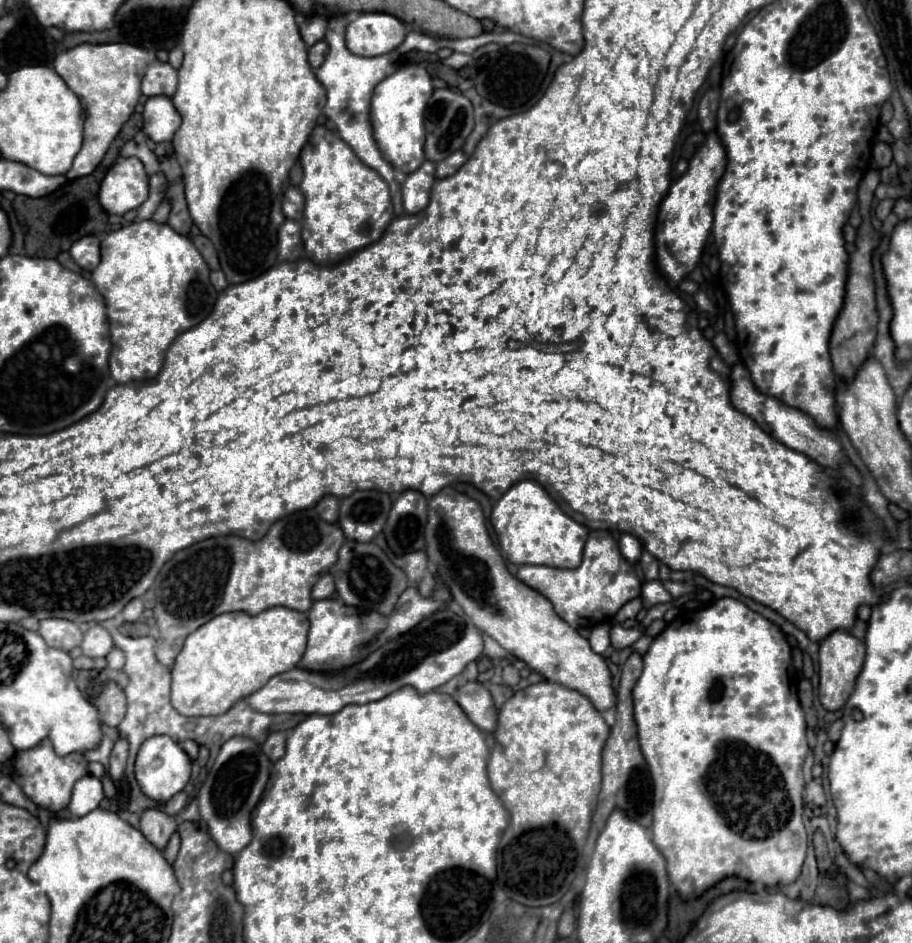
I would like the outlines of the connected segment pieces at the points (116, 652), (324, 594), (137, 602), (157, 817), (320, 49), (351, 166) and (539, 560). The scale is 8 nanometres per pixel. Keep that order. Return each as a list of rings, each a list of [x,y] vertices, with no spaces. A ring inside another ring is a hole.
[[[114,648],[114,650],[106,656],[106,660],[108,660],[108,668],[112,668],[112,670],[120,670],[120,668],[124,666],[124,662],[126,662],[126,658],[124,658],[124,654],[122,654],[120,648]]]
[[[324,574],[316,582],[316,586],[312,590],[312,598],[314,600],[324,600],[324,598],[332,598],[332,594],[334,594],[334,578],[332,578],[332,574]]]
[[[134,598],[134,600],[130,600],[130,602],[124,606],[122,618],[124,618],[126,622],[136,622],[136,620],[142,616],[142,612],[144,612],[144,602],[142,602],[142,598]]]
[[[148,808],[140,814],[140,832],[156,848],[164,848],[172,832],[176,832],[176,820],[158,808]]]
[[[320,40],[320,42],[316,42],[314,46],[308,48],[308,62],[310,62],[310,66],[312,66],[314,70],[320,68],[320,64],[322,64],[324,58],[326,58],[326,52],[328,52],[328,46],[326,46],[324,40]]]
[[[316,126],[312,130],[308,142],[300,152],[300,164],[302,160],[304,160],[304,178],[300,182],[300,190],[306,200],[302,218],[302,240],[306,256],[316,264],[332,264],[348,256],[350,252],[360,250],[370,242],[376,242],[386,230],[388,222],[392,220],[390,190],[384,178],[376,170],[360,162],[360,158],[352,152],[352,148],[346,146],[346,142],[342,142],[342,138],[336,132],[330,132],[324,126]]]
[[[516,482],[494,506],[492,526],[498,534],[501,555],[507,562],[544,564],[554,568],[576,568],[582,562],[588,528],[568,518],[538,482]]]

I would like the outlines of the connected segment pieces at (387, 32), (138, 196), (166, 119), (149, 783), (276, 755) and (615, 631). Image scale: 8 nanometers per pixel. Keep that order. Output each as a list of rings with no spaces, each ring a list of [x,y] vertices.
[[[386,12],[358,14],[346,28],[346,46],[358,56],[382,56],[406,38],[406,24]]]
[[[118,158],[102,178],[98,200],[108,214],[126,214],[148,198],[148,174],[138,158]]]
[[[152,96],[144,104],[144,132],[154,142],[168,142],[178,130],[182,118],[168,96]]]
[[[154,736],[154,738],[148,738],[140,746],[134,772],[136,772],[136,780],[138,780],[140,788],[142,788],[142,792],[148,798],[164,804],[188,784],[188,780],[190,780],[190,758],[180,748],[180,744],[174,742],[172,738],[168,738],[168,736]]]
[[[274,732],[274,734],[270,734],[270,736],[266,738],[266,742],[262,744],[262,752],[270,758],[272,764],[282,758],[284,750],[286,750],[286,734],[284,734],[284,732]]]
[[[620,624],[612,626],[612,630],[610,630],[610,640],[612,640],[612,646],[614,646],[614,648],[632,646],[640,636],[642,636],[640,628],[630,628],[630,630],[626,630],[626,628],[622,628]]]

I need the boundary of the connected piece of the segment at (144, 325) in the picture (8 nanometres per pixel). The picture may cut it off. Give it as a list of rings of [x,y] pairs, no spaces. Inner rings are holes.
[[[152,220],[132,222],[116,232],[110,232],[102,240],[100,248],[102,260],[92,272],[90,280],[104,298],[110,324],[110,374],[120,384],[132,380],[150,380],[160,372],[164,354],[172,340],[202,322],[212,312],[218,292],[210,284],[210,268],[190,238],[174,232],[168,224],[156,224]]]

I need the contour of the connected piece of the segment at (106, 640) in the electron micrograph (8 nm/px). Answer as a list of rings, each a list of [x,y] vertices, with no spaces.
[[[100,624],[92,626],[92,628],[84,634],[84,640],[82,640],[82,652],[84,652],[84,656],[102,658],[102,656],[106,656],[112,648],[114,648],[112,636],[110,636],[108,630],[104,630]]]

